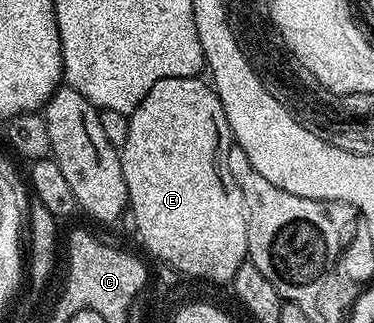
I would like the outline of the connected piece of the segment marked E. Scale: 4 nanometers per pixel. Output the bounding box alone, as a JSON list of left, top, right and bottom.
[119,76,248,282]

